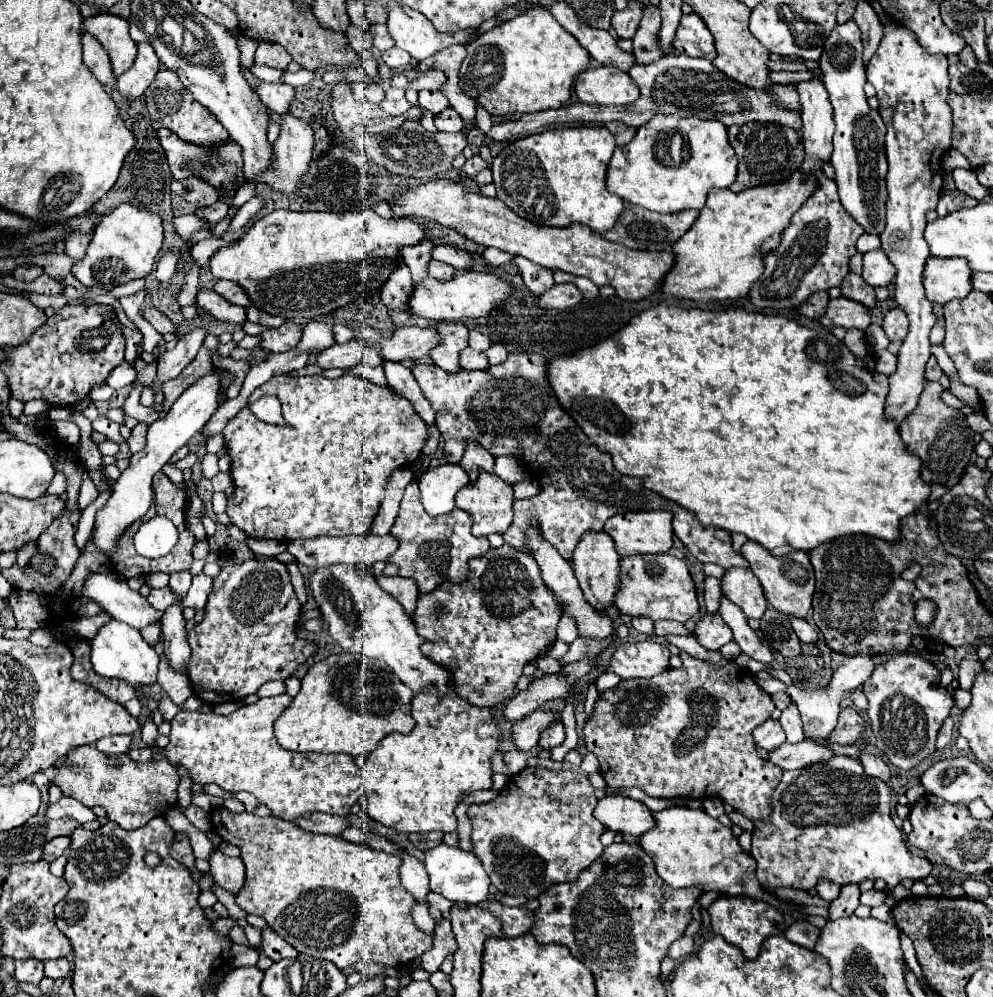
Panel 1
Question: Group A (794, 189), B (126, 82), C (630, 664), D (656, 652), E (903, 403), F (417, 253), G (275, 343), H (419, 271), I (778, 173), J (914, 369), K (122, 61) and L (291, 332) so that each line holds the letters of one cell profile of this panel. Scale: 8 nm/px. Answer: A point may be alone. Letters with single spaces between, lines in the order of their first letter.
A
B
C D
E J
F H
G L
I
K

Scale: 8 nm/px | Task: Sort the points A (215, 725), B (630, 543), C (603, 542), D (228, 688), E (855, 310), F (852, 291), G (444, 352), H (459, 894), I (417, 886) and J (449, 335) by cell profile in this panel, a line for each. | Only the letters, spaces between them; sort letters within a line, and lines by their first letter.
A
B
C
D
E
F
G J
H
I

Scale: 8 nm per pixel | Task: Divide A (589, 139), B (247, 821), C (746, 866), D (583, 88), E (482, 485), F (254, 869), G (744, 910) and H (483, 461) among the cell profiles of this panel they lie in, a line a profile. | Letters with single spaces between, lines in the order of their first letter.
A
B F
C
D
E
G
H

